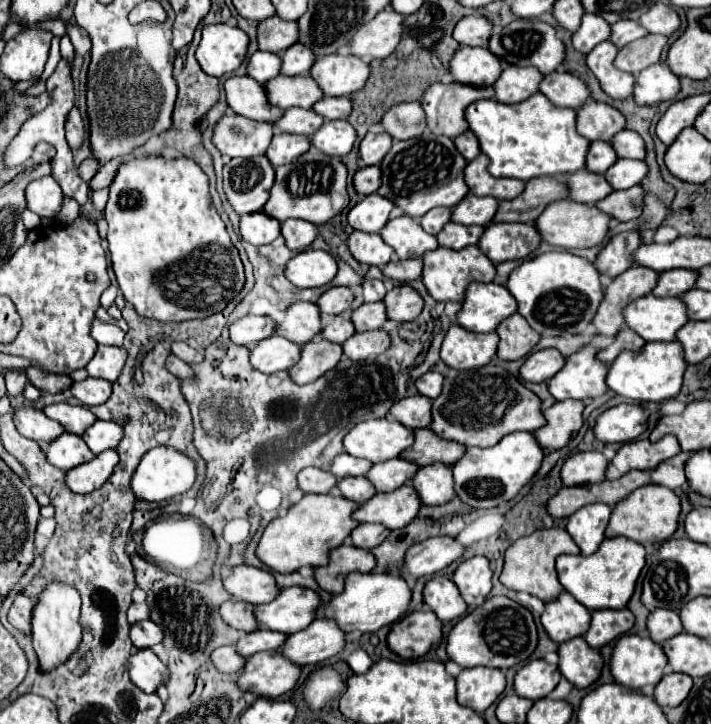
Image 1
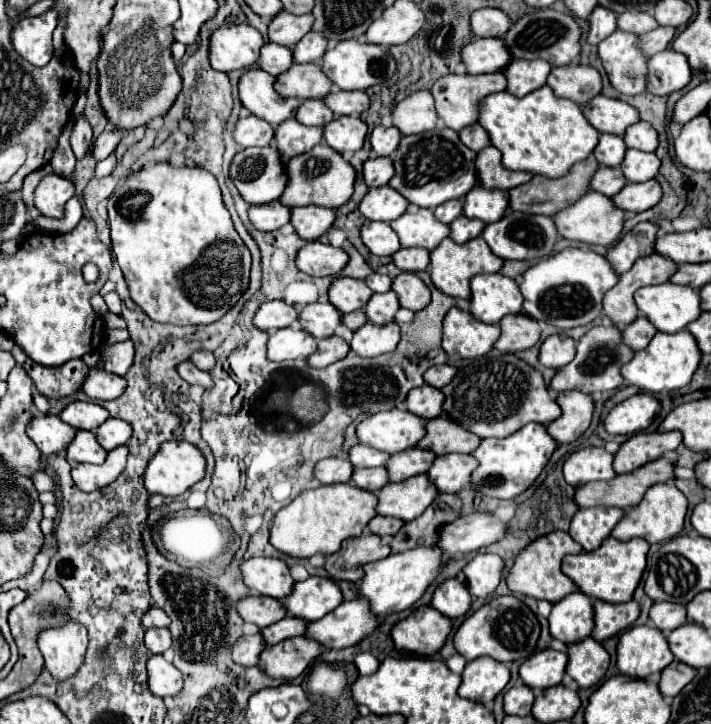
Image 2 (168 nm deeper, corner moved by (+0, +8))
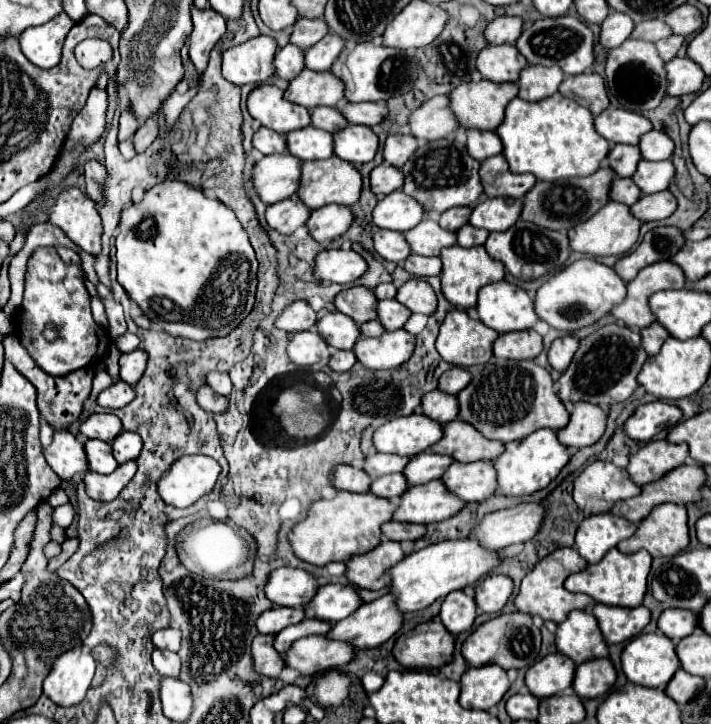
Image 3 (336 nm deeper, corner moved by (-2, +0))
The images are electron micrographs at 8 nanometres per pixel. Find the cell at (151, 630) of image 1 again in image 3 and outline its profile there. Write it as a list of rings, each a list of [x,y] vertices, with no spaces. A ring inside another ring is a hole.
[[[155,649],[153,651],[153,665],[155,665],[155,669],[159,671],[161,677],[179,677],[181,661],[179,661],[177,653]]]

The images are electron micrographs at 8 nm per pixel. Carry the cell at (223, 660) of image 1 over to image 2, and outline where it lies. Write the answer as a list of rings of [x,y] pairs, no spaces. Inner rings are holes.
[[[257,633],[257,635],[243,635],[239,637],[239,641],[235,641],[231,653],[233,653],[233,661],[237,665],[257,665],[259,663],[259,653],[265,649],[265,643],[263,643],[263,637]]]

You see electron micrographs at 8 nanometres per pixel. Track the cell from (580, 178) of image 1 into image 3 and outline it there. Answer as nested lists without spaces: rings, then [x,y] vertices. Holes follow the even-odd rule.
[[[615,177],[609,195],[611,195],[613,201],[625,203],[625,205],[633,205],[633,203],[637,203],[639,197],[641,197],[641,189],[635,185],[633,179],[621,179],[621,177]]]

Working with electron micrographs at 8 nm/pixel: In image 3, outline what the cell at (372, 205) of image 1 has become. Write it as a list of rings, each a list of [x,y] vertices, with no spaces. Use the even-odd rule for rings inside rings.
[[[403,191],[389,193],[377,203],[373,211],[373,221],[377,227],[401,231],[401,233],[413,229],[423,217],[425,217],[425,209]]]

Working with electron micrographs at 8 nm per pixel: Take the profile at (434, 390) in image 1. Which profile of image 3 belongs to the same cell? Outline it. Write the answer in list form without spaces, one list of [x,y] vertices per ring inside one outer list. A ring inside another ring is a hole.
[[[453,367],[441,375],[439,389],[451,395],[457,395],[461,389],[465,389],[465,385],[469,385],[469,381],[471,381],[471,373],[467,369]]]

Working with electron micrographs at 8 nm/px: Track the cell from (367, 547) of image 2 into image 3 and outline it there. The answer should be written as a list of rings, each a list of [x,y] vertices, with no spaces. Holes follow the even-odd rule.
[[[385,539],[373,551],[355,555],[347,561],[347,579],[361,589],[383,589],[389,585],[385,573],[403,557],[401,543]]]

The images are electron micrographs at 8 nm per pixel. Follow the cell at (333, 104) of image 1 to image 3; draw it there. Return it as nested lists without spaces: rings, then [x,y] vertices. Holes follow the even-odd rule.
[[[349,103],[341,111],[349,123],[359,123],[367,127],[379,125],[389,113],[385,103]]]

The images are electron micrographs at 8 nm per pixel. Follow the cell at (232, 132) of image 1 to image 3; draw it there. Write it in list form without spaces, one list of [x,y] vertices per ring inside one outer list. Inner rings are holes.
[[[259,127],[255,137],[253,137],[253,147],[257,151],[261,151],[263,155],[271,155],[271,153],[287,153],[287,145],[285,145],[285,135],[275,133],[273,129],[267,127]]]

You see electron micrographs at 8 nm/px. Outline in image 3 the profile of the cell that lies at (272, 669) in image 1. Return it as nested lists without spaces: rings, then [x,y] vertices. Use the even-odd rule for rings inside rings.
[[[313,635],[309,639],[295,641],[285,655],[285,663],[287,667],[297,669],[301,675],[315,675],[327,669],[343,667],[353,657],[353,645],[345,645],[345,641],[333,641],[325,635]]]

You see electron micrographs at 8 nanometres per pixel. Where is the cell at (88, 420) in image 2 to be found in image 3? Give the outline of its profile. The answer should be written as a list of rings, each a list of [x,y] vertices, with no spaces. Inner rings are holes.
[[[113,413],[91,415],[87,421],[81,423],[81,433],[87,435],[89,439],[113,441],[121,431],[123,431],[123,425]]]

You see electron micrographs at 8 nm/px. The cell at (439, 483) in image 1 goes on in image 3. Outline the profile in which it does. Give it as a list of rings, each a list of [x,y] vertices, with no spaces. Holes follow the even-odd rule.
[[[473,461],[453,465],[441,477],[449,491],[465,501],[485,501],[497,491],[497,471],[491,461]]]

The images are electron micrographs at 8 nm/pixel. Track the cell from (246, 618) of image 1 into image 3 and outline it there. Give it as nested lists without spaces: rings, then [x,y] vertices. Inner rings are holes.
[[[273,607],[259,615],[257,631],[277,635],[289,625],[303,621],[303,607]]]

